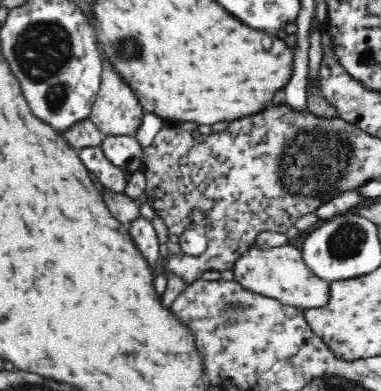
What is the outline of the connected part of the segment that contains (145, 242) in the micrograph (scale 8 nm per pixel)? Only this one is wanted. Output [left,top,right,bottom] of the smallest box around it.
[127,214,163,264]

